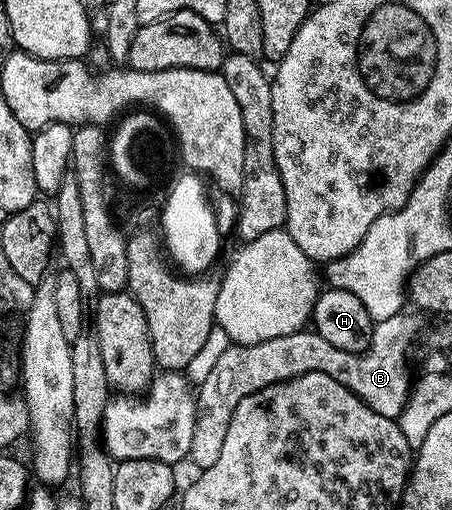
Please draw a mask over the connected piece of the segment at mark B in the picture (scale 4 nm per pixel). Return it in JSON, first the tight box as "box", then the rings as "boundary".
{"box":[188,314,416,470],"boundary":[[[402,314],[374,323],[373,337],[369,349],[365,352],[339,350],[339,346],[331,346],[327,338],[312,330],[302,330],[288,334],[287,337],[259,342],[257,345],[233,344],[225,354],[220,355],[219,362],[212,367],[211,374],[196,393],[197,421],[195,434],[191,434],[188,459],[193,460],[194,469],[197,470],[215,466],[215,461],[219,459],[219,454],[223,450],[223,438],[235,414],[235,406],[239,406],[243,398],[267,386],[282,384],[284,380],[308,372],[322,372],[335,378],[335,382],[345,384],[364,404],[371,406],[375,414],[383,414],[387,418],[397,420],[403,406],[409,401],[411,376],[409,380],[405,355],[408,354],[416,336],[416,318]]]}

